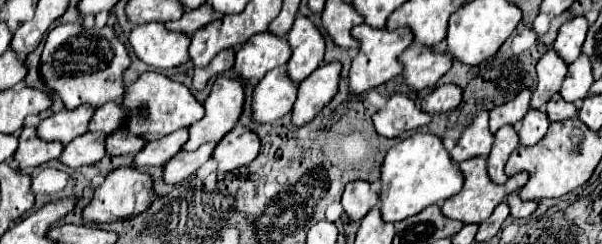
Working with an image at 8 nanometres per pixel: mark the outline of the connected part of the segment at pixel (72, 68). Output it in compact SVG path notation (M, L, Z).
M81 23L57 25L45 41L45 49L41 55L41 77L49 89L59 93L65 109L75 109L83 103L97 109L109 101L121 101L121 75L129 67L129 63L129 53L111 27L83 29Z

